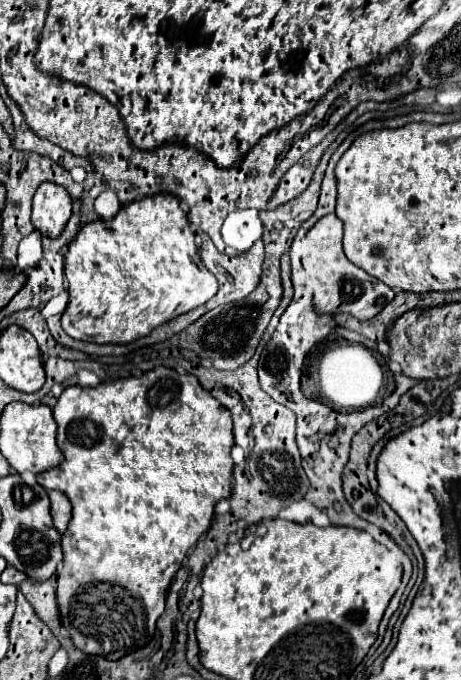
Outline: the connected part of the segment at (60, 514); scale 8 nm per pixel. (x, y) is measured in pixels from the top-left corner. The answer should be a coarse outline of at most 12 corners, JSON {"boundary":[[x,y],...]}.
{"boundary":[[48,492],[50,516],[58,534],[70,522],[70,504],[64,494]]}

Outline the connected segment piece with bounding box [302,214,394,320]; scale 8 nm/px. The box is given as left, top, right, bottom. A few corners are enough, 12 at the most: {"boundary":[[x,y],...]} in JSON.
{"boundary":[[322,216],[302,266],[320,314],[374,318],[394,292],[342,250],[342,222]]}

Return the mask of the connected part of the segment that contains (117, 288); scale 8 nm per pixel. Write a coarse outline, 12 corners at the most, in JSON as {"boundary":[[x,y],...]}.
{"boundary":[[170,192],[78,230],[76,340],[128,344],[218,280]]}

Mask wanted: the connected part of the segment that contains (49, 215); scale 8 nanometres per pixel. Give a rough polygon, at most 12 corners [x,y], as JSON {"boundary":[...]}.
{"boundary":[[44,182],[32,204],[42,236],[64,230],[72,202],[66,188]]}

